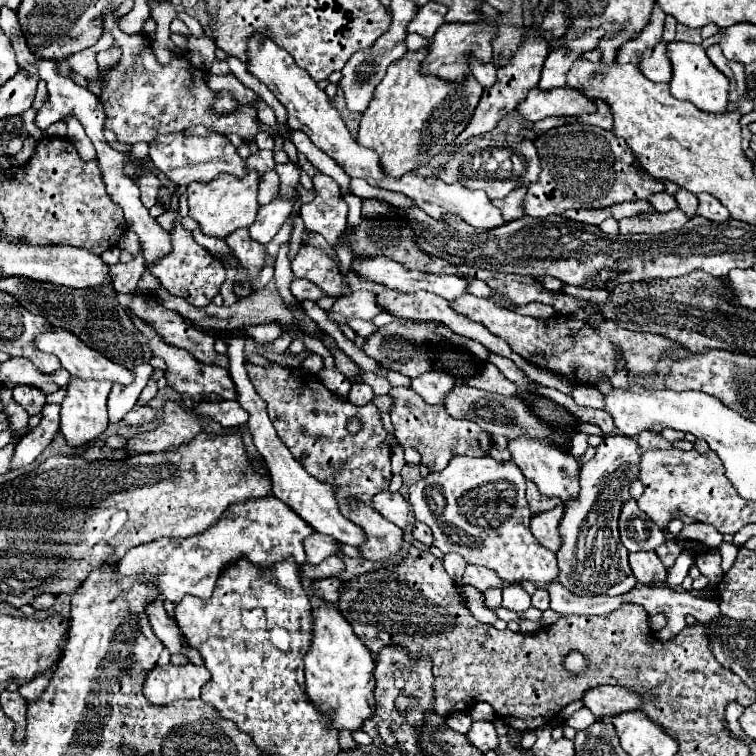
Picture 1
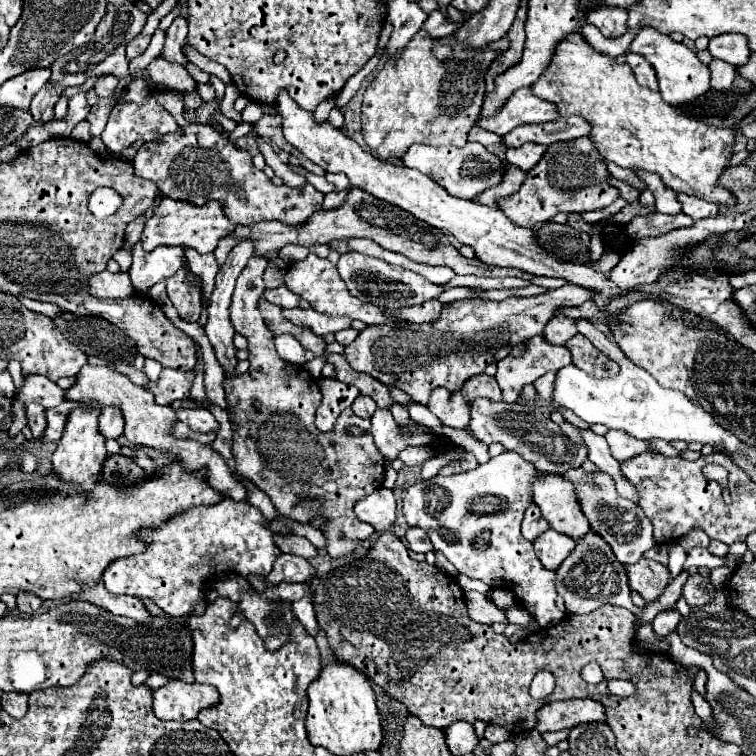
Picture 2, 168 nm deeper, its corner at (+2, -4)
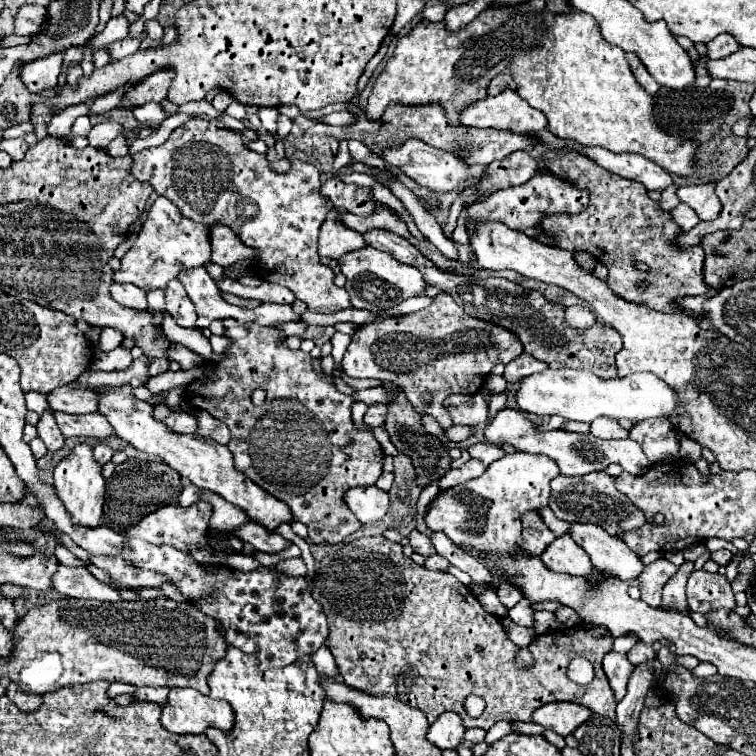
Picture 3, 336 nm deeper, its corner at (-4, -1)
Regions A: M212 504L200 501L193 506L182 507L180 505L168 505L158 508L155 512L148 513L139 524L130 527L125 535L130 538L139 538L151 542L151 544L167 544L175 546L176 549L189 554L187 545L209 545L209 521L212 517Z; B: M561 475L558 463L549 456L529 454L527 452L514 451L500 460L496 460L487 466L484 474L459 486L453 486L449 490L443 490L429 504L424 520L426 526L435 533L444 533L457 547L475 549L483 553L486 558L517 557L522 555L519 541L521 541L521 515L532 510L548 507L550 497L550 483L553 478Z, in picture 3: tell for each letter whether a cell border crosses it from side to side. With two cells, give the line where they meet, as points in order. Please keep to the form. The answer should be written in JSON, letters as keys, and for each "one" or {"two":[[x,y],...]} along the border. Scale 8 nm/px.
{"A":"one","B":"one"}

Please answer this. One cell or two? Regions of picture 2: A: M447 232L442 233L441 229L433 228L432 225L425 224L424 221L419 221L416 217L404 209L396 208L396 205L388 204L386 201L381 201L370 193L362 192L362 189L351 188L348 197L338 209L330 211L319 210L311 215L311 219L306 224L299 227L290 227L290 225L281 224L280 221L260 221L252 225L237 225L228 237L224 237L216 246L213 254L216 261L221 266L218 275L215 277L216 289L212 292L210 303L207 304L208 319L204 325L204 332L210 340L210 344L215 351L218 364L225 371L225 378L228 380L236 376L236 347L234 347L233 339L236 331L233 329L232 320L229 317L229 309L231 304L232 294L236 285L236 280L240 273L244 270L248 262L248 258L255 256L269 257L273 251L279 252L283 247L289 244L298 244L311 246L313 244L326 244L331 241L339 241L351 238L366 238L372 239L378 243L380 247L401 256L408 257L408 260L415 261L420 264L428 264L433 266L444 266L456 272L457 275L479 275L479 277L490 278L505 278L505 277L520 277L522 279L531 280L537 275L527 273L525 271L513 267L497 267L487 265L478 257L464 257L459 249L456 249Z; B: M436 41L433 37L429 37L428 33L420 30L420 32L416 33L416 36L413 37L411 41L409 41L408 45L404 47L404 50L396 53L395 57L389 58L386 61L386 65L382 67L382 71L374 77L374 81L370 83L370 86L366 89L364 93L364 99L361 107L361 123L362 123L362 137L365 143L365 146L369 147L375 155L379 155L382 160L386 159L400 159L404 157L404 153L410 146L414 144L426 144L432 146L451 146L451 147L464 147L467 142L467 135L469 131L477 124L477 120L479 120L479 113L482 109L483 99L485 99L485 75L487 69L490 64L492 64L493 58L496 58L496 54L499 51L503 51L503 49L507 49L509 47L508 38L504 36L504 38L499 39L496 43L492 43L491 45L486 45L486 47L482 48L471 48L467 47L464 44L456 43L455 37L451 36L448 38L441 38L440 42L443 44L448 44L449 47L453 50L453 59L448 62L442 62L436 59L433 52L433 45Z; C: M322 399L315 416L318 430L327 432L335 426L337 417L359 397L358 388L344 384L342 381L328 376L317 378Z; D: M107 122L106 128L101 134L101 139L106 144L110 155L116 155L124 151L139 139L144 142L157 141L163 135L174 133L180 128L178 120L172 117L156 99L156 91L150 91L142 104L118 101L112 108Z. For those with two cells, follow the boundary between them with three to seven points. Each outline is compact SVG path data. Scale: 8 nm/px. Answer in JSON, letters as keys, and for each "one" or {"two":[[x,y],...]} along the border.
{"A":{"two":[[254,253],[252,242],[249,239],[242,239],[226,256],[221,266]]},"B":"one","C":"one","D":"one"}

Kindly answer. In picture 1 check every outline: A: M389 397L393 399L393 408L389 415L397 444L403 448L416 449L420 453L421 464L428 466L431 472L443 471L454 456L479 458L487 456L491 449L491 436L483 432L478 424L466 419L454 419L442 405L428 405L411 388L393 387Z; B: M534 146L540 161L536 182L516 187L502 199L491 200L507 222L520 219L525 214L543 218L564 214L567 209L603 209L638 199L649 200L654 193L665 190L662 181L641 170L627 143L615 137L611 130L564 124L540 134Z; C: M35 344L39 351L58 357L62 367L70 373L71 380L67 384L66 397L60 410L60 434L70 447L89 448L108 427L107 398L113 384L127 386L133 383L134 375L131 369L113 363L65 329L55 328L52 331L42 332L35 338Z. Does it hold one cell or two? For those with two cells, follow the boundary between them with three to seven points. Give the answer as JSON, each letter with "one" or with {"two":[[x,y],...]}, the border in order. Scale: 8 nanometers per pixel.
{"A":"one","B":{"two":[[527,186],[525,195],[521,200],[522,212],[524,214]]},"C":{"two":[[71,380],[105,379],[112,384]]}}

